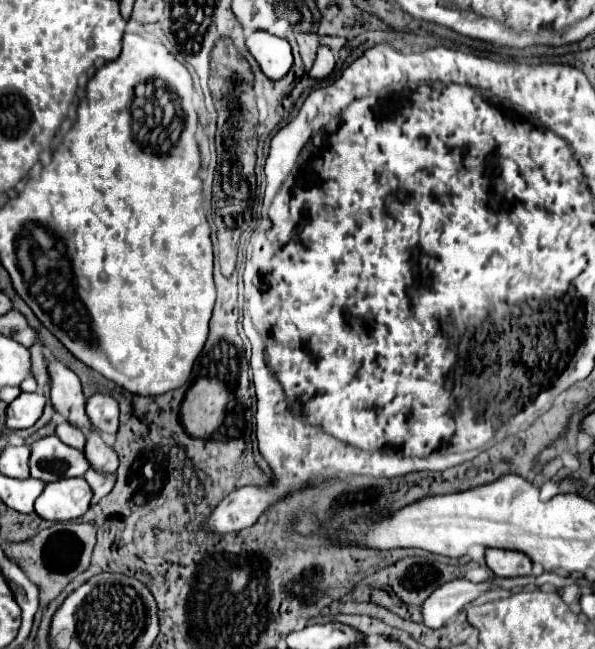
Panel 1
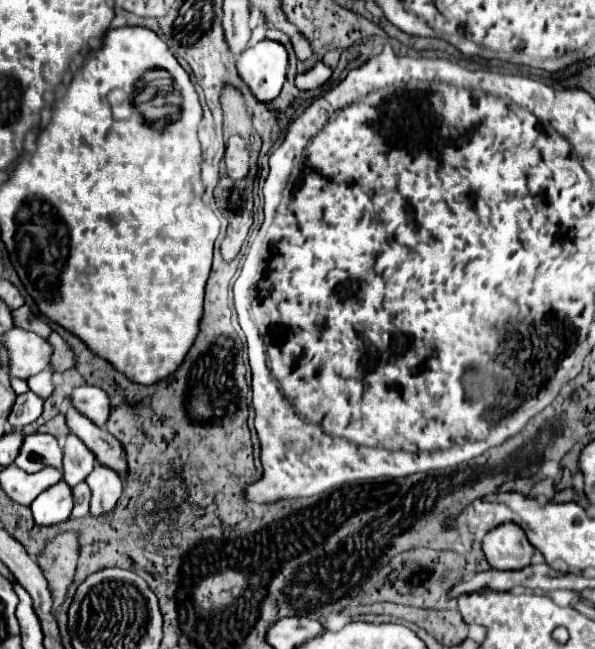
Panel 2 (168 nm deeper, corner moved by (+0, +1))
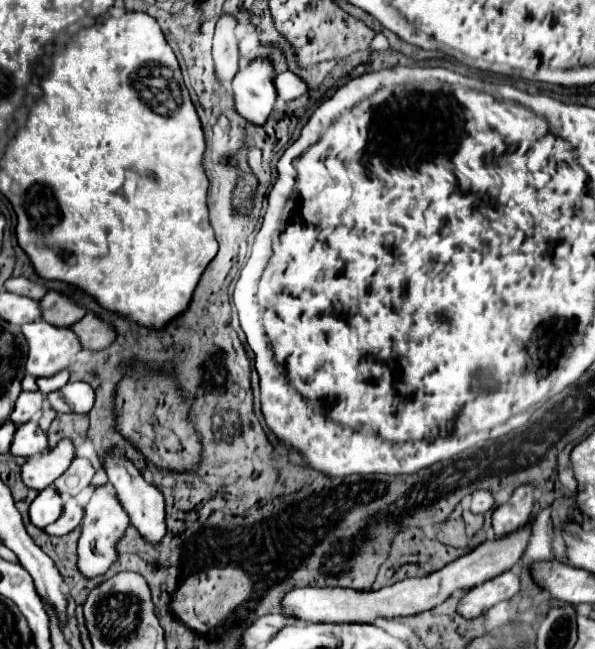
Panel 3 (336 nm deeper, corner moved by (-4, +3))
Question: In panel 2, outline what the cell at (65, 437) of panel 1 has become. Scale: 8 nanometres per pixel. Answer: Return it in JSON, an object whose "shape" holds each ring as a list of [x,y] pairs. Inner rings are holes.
{"shape":[[[68,435],[64,445],[64,481],[70,487],[76,487],[76,483],[84,481],[90,475],[94,463],[96,457],[92,455],[92,451],[84,447],[84,443],[76,435]]]}

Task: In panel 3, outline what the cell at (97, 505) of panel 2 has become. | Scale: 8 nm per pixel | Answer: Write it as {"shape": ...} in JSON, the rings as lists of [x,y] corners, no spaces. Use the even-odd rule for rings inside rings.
{"shape":[[[98,487],[90,499],[90,503],[84,507],[82,517],[82,533],[78,539],[78,571],[86,579],[94,579],[104,575],[112,563],[118,561],[118,543],[122,535],[128,529],[128,515],[124,513],[120,501],[116,499],[114,491],[110,487]]]}

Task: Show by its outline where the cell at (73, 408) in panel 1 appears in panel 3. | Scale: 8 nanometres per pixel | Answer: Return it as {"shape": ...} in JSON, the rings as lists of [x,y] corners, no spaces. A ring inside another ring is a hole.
{"shape":[[[108,453],[104,459],[104,471],[108,473],[108,481],[112,483],[124,511],[130,517],[130,525],[144,537],[144,541],[156,545],[166,535],[166,523],[164,523],[164,497],[162,493],[144,481],[142,473],[122,455],[122,453]]]}

